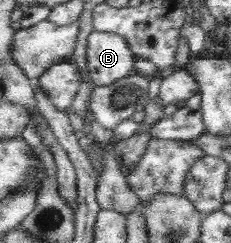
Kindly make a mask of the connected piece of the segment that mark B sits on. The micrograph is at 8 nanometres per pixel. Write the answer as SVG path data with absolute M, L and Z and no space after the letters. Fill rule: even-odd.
M93 30L87 40L87 69L91 81L95 86L109 86L120 78L125 78L135 72L135 60L140 58L131 50L129 43L121 35L113 32L98 32Z

